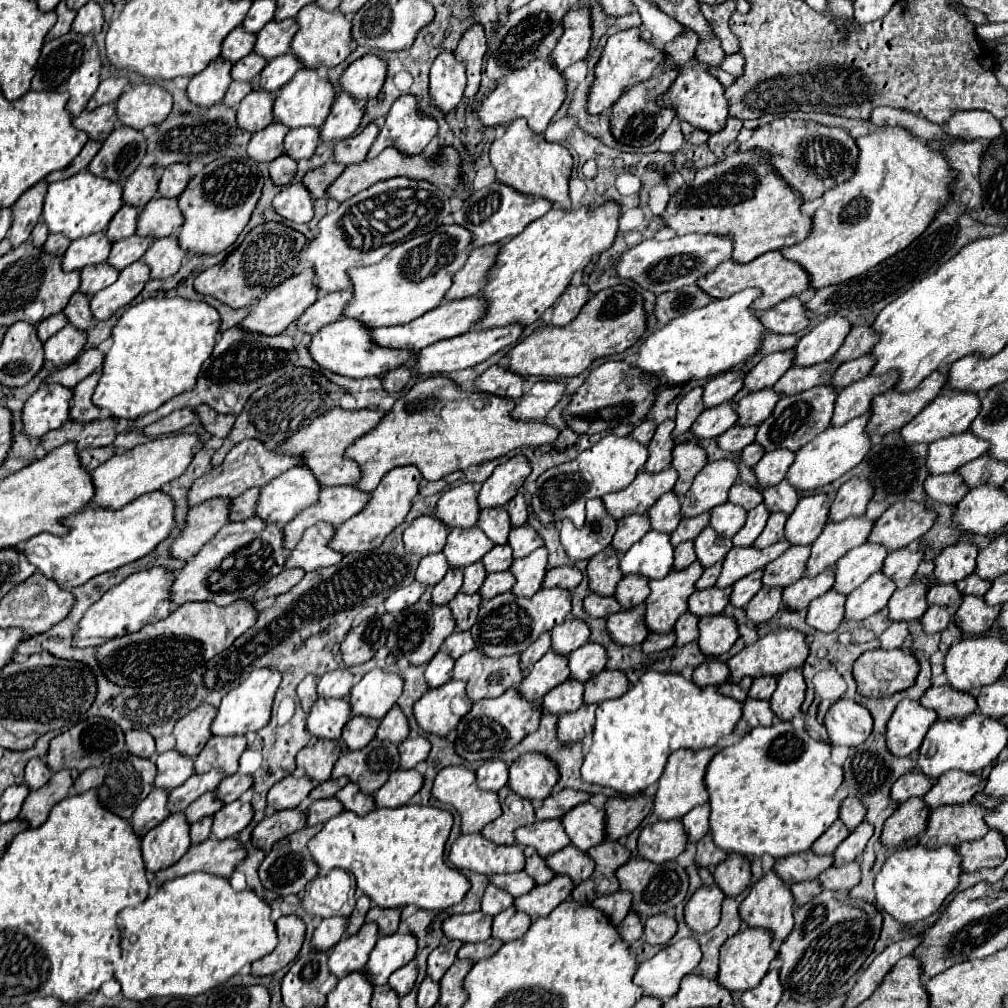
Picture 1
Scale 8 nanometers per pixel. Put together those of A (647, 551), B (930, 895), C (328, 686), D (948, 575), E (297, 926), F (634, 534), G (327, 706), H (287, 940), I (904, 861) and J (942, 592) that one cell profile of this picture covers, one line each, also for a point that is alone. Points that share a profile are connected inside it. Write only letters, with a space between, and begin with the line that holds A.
A
B I
C
D
E H
F
G
J

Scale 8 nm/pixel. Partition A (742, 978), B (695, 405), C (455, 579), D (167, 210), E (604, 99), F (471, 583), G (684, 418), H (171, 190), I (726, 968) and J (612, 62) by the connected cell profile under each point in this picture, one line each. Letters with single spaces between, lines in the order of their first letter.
A I
B G
C
D
E J
F
H

